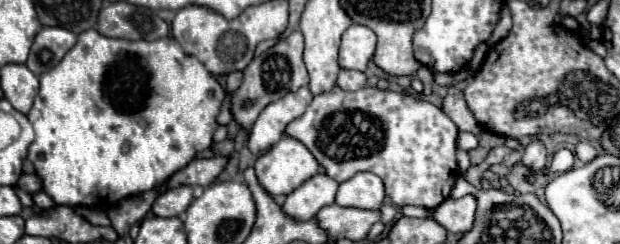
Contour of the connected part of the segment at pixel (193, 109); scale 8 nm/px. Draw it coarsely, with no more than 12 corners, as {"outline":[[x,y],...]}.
{"outline":[[88,29],[28,149],[108,207],[212,147],[224,87],[174,37]]}

